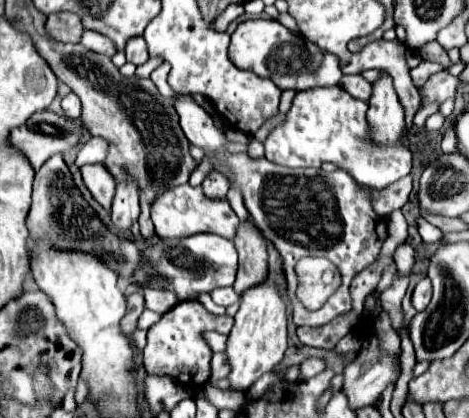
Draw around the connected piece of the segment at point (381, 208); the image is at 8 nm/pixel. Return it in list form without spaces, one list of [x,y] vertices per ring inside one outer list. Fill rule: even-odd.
[[[406,176],[400,182],[388,186],[388,190],[372,190],[372,206],[376,206],[376,214],[390,216],[390,212],[400,210],[412,192],[412,178]]]

